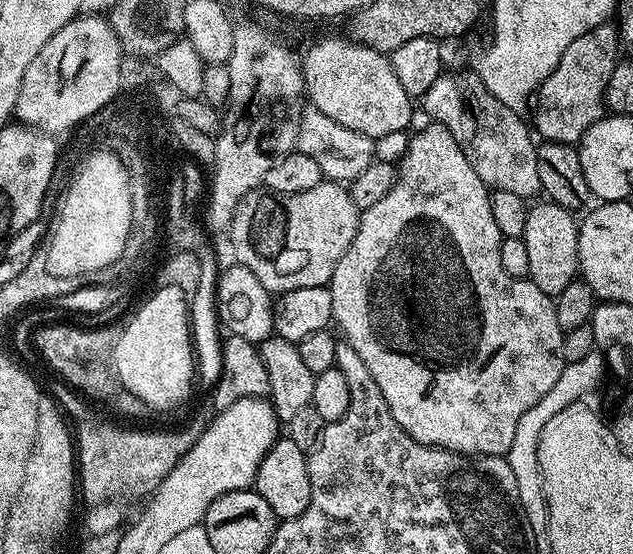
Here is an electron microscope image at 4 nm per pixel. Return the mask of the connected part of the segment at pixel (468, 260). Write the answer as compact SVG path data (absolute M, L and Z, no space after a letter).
M428 126L417 136L414 134L410 138L406 153L397 167L397 180L394 181L387 197L375 201L375 205L360 212L355 237L343 257L339 257L333 276L327 284L331 293L333 323L343 336L344 342L349 343L351 349L359 353L359 357L363 357L363 365L371 369L375 385L379 385L379 393L383 393L387 409L391 409L391 417L399 421L401 428L412 439L428 447L458 451L461 455L505 457L515 441L515 429L519 429L523 413L527 413L539 400L547 397L547 393L551 393L555 381L559 381L563 373L566 364L563 357L565 332L561 330L559 317L555 317L557 305L550 295L543 293L543 289L535 286L530 279L511 277L499 262L499 245L503 236L499 233L499 225L495 225L495 217L491 213L491 191L479 177L479 173L471 169L471 161L467 161L463 149L459 149L459 141L455 141L455 137L451 137L445 127Z

